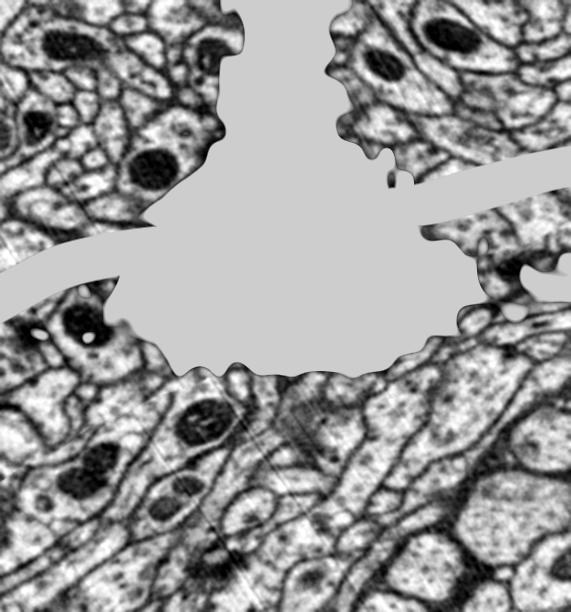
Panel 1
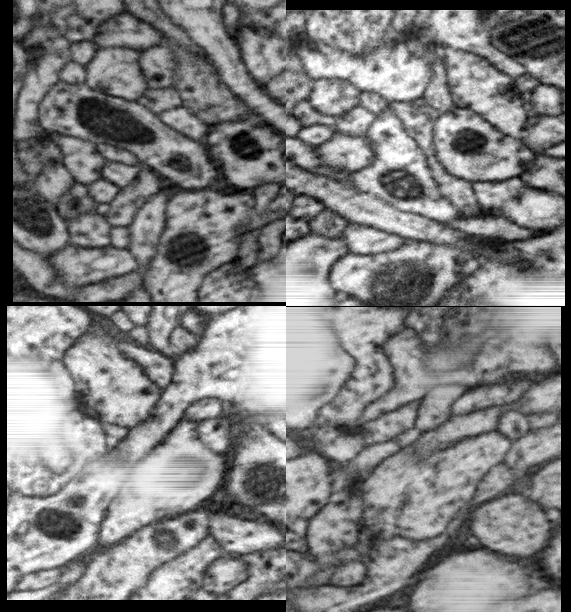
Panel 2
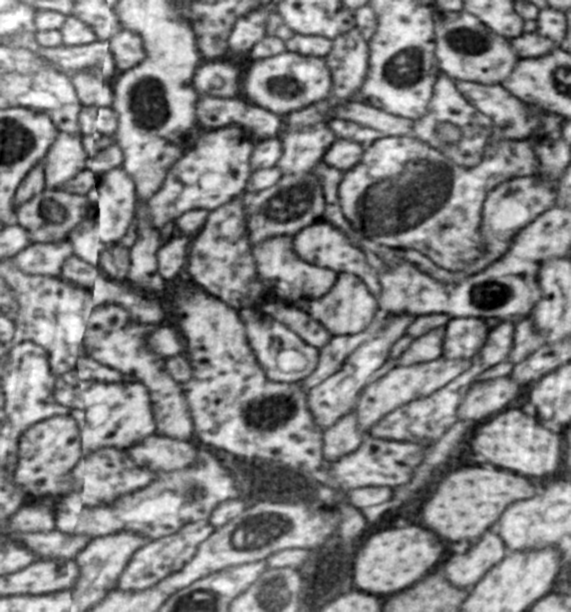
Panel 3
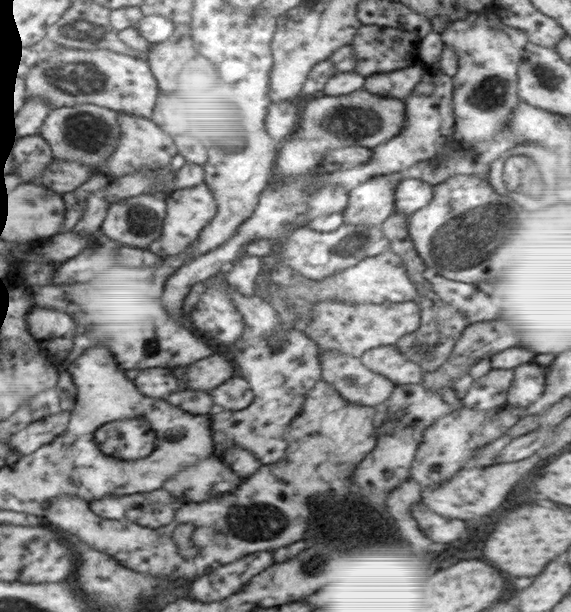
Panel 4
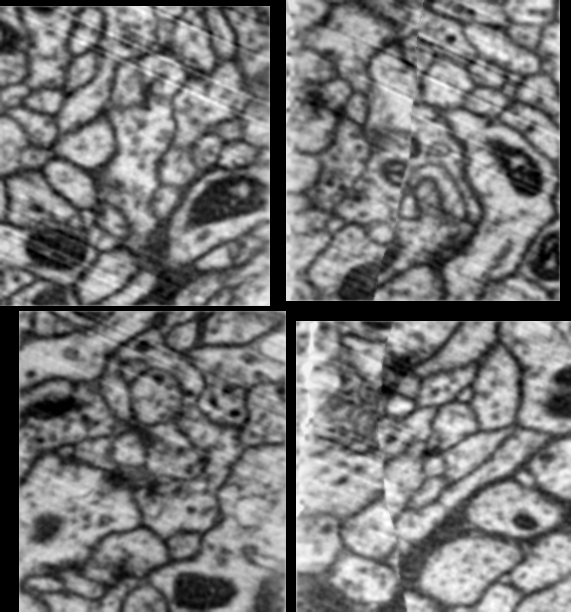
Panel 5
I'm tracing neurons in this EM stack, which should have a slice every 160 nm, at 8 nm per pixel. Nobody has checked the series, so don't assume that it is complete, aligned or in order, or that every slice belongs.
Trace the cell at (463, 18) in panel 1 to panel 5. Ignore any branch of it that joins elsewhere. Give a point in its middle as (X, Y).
(446, 84)

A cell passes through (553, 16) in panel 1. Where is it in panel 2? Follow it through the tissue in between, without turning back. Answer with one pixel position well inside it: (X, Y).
(542, 132)

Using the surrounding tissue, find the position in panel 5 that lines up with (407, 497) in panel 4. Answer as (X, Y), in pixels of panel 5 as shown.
(344, 560)

